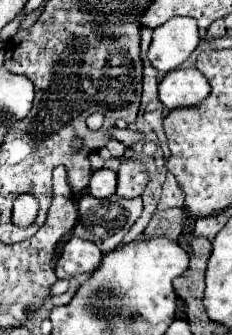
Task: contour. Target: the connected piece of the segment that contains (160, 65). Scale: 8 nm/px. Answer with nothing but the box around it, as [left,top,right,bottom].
[148,16,198,72]

